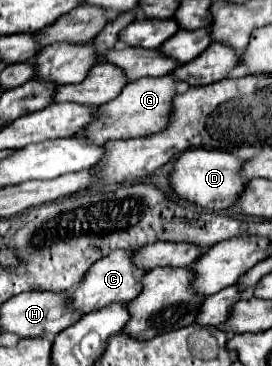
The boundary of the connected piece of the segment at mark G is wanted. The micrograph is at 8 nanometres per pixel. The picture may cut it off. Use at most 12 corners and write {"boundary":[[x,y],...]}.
{"boundary":[[177,80],[129,82],[81,130],[93,144],[159,132]]}

